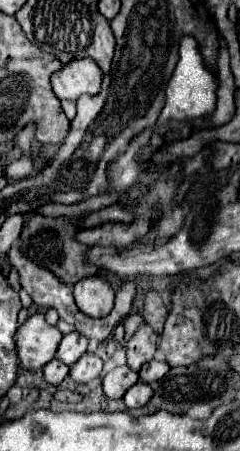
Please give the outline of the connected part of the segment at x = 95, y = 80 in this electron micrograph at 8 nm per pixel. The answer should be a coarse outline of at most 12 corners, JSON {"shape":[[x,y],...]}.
{"shape":[[75,59],[51,75],[59,99],[99,93],[103,71]]}

